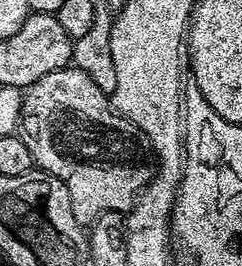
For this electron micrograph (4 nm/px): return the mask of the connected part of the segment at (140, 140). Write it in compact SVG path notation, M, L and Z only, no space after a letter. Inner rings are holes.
M68 66L61 70L53 70L53 74L45 74L45 78L41 78L37 82L33 82L23 92L23 105L21 106L21 118L17 129L18 135L22 136L25 146L29 146L29 154L33 154L35 164L44 172L48 172L50 176L56 176L63 183L65 190L69 190L69 202L73 206L73 214L77 218L77 222L87 226L94 221L100 212L121 212L128 213L135 201L138 200L140 192L144 186L151 181L152 176L157 171L157 161L151 151L151 143L149 138L145 138L145 134L137 126L133 126L133 122L129 122L111 102L108 93L101 90L101 86L97 86L97 82L93 82L93 78L89 78L89 74L85 74L80 68Z

